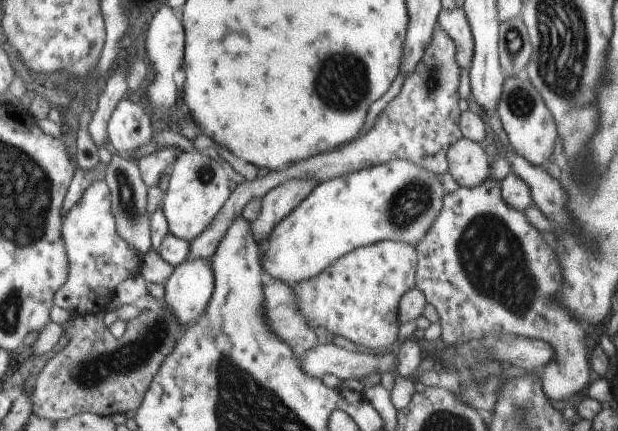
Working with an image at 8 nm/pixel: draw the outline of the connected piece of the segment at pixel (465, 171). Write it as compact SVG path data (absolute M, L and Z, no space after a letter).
M463 137L449 149L449 173L460 185L473 188L490 175L491 155L482 143Z

